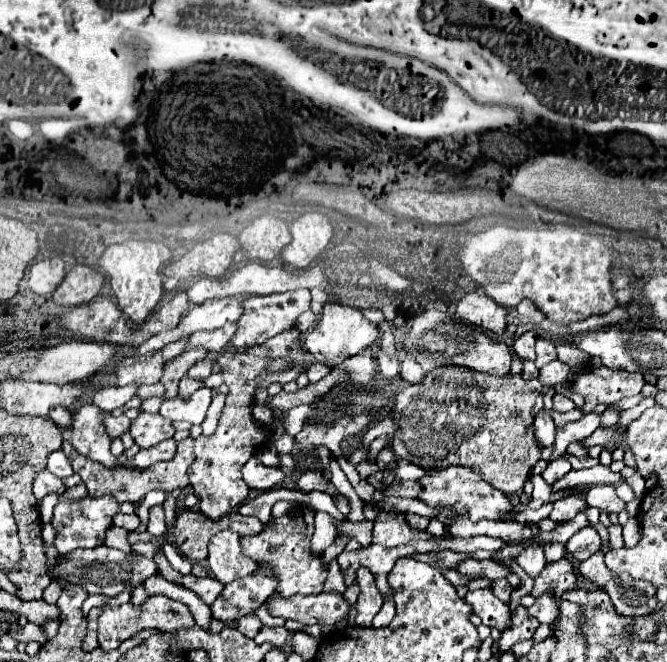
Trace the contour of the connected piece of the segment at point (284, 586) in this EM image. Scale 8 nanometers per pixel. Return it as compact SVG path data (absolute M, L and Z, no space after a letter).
M296 504L280 518L270 516L270 520L264 524L264 530L260 534L242 536L240 546L244 556L250 556L254 560L268 560L270 564L276 564L280 572L280 584L276 592L280 592L282 596L292 596L292 594L308 596L308 594L320 594L326 580L326 568L320 556L316 556L310 546L312 534L314 534L314 508L306 504Z

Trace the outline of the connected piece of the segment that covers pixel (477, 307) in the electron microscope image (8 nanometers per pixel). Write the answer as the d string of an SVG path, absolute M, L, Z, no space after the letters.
M472 292L472 294L466 294L460 302L458 302L458 308L456 308L456 314L488 332L494 332L498 336L502 336L506 332L506 316L508 316L508 310L506 308L500 308L496 302L492 302L488 296L484 294L478 294L478 292Z

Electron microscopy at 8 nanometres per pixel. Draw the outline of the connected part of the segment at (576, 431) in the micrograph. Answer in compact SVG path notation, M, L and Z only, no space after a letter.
M590 412L590 414L584 414L578 422L568 422L564 426L560 426L556 430L556 442L554 442L554 454L552 454L552 460L554 458L560 458L564 452L566 452L566 446L570 442L578 442L578 440L584 440L592 434L594 428L600 426L600 416Z

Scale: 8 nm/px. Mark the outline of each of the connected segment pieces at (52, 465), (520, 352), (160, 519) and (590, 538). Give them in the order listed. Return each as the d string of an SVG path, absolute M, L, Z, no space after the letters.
M56 450L48 456L48 470L56 476L56 478L66 478L66 476L72 476L72 466L68 464L68 458L64 456L62 450Z
M530 330L524 336L516 338L512 348L516 352L516 356L520 356L522 360L536 360L536 352L534 352L534 342L536 342L536 332Z
M152 506L150 508L148 532L154 534L154 536L162 536L166 532L166 522L164 522L164 510L162 510L162 506Z
M586 526L580 532L576 532L576 536L572 536L566 542L566 550L574 560L586 560L588 556L592 556L596 550L600 548L600 536L594 528Z

